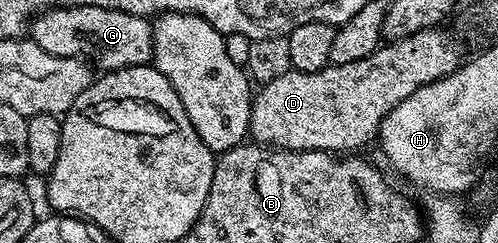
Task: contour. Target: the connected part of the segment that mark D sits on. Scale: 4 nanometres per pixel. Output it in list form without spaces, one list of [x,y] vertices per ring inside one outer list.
[[[441,27],[420,29],[415,35],[382,44],[367,59],[355,63],[329,64],[314,73],[292,68],[271,79],[253,97],[249,120],[252,140],[266,147],[294,151],[322,149],[338,155],[361,151],[372,137],[374,140],[380,134],[383,119],[407,95],[455,72],[459,64],[458,42],[443,30]]]

